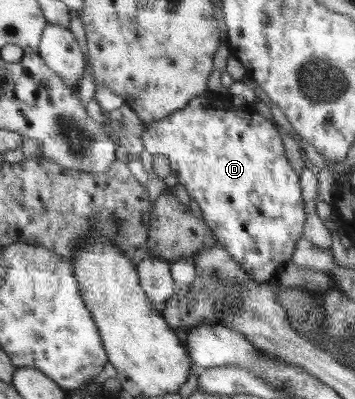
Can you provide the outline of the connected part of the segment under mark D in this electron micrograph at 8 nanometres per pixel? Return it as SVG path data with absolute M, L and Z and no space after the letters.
M204 93L190 101L188 107L157 123L144 125L141 140L150 155L166 155L174 181L184 185L190 199L198 203L202 218L213 230L217 242L225 247L252 280L270 280L278 269L292 261L305 222L300 181L286 159L278 131L263 115L234 109L224 111L214 99L210 99L210 95Z

